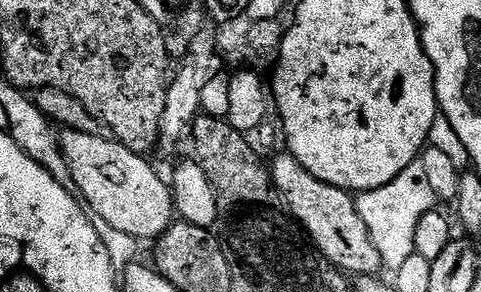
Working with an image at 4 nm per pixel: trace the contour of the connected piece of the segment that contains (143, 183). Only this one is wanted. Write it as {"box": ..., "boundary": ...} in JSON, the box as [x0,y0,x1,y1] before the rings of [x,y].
{"box":[60,129,175,241],"boundary":[[[68,129],[62,130],[60,136],[63,157],[67,157],[67,165],[71,165],[71,177],[75,185],[79,185],[80,198],[84,200],[93,215],[103,217],[103,221],[115,225],[115,229],[123,229],[123,233],[135,237],[138,241],[156,240],[157,236],[162,235],[170,223],[174,222],[175,208],[170,184],[166,180],[165,183],[161,180],[160,173],[148,163],[150,160],[146,156],[136,155],[131,149],[113,139],[104,139]]]}

